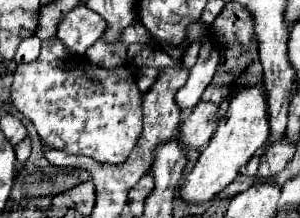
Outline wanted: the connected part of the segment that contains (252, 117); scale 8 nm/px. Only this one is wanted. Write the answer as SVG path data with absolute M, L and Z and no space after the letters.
M245 86L237 88L237 94L229 100L229 110L211 136L209 144L203 148L195 168L187 174L181 196L189 202L207 202L215 198L249 162L249 158L267 142L269 138L269 106L265 98L265 88L261 86Z

